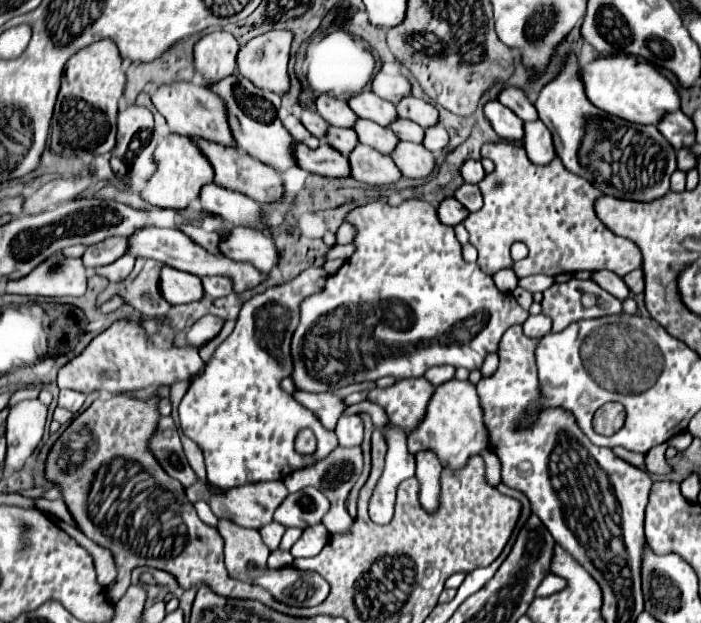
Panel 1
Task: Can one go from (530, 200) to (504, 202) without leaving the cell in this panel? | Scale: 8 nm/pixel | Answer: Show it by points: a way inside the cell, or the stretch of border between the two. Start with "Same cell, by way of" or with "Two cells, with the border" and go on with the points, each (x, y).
Same cell, by way of (521, 189)

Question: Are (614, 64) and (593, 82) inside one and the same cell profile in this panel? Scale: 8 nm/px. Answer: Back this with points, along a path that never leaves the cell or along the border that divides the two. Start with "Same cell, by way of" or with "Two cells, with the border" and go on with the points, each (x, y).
Same cell, by way of (599, 68)

